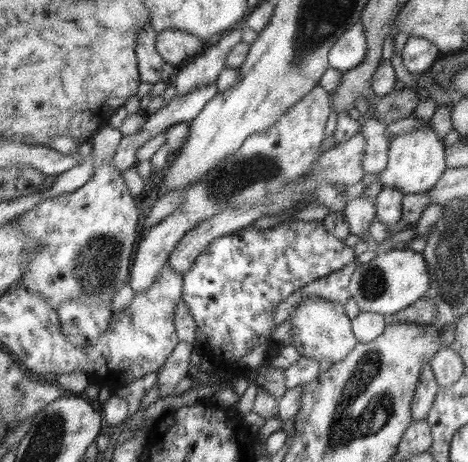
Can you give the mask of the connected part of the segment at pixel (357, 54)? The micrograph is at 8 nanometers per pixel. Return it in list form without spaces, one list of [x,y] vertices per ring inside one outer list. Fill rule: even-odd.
[[[358,22],[350,26],[330,48],[329,67],[342,72],[353,70],[363,62],[366,48],[365,31],[363,25]]]

